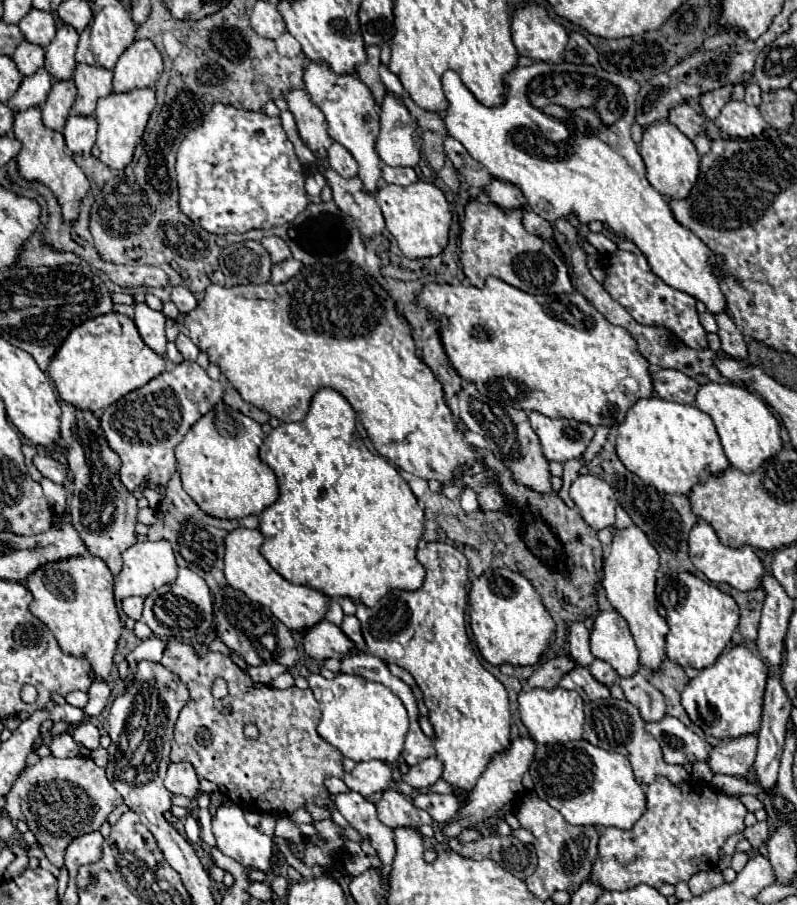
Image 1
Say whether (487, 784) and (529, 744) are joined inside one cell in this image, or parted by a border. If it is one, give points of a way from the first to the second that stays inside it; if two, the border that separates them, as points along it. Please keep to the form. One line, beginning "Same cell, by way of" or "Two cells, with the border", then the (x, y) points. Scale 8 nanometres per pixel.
Same cell, by way of (493, 776), (505, 771), (515, 752)

